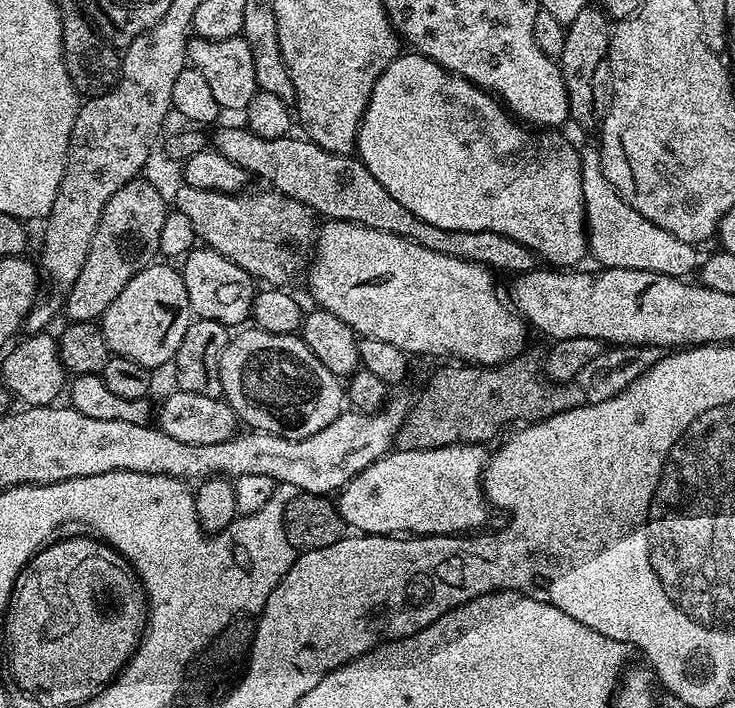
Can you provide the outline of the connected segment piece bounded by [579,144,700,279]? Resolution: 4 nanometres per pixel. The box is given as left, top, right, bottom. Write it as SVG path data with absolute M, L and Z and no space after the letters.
M581 147L580 169L583 172L583 196L585 217L588 219L589 249L601 267L618 269L654 270L680 279L690 276L699 267L700 255L695 245L684 242L674 234L654 226L630 206L606 178L602 168L599 147Z

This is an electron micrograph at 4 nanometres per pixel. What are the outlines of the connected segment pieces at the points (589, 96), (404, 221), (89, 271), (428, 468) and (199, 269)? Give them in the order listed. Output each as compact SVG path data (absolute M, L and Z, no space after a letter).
M589 6L566 26L562 54L558 58L560 73L566 82L568 95L568 114L573 121L577 120L582 127L588 128L597 123L598 107L594 98L593 77L598 64L608 58L608 47L612 37L613 21L607 12L599 6Z
M247 126L219 128L215 129L215 151L230 158L230 162L238 162L238 166L249 177L258 176L275 191L302 202L317 217L346 220L351 224L405 236L426 246L428 250L486 264L494 270L502 268L511 274L531 272L537 267L538 260L534 253L522 246L522 242L514 242L514 238L506 238L490 230L442 230L442 226L430 226L430 222L422 222L418 214L410 214L410 210L406 210L398 198L393 198L390 190L386 190L386 186L382 186L382 182L378 182L378 178L374 178L374 174L370 174L370 170L366 170L366 166L355 155L322 150L322 146L299 135L296 137L296 134L267 140L254 134Z
M144 179L126 182L122 190L114 190L114 194L110 194L110 202L106 202L106 210L102 210L102 218L98 218L98 230L94 230L94 242L90 242L90 254L86 254L86 266L82 266L78 282L74 282L64 301L62 312L65 317L69 316L69 321L99 321L110 302L126 290L126 282L160 256L158 238L170 204L164 201L163 194L150 181Z
M446 444L435 454L428 455L389 451L387 456L375 460L369 468L358 473L339 493L340 519L349 529L369 536L394 536L403 533L404 524L412 524L411 531L418 536L475 533L483 529L480 527L483 526L488 512L490 513L490 505L485 499L482 483L487 457L485 445L482 444Z
M207 246L193 248L183 257L182 264L186 294L190 298L193 313L199 319L235 326L240 323L243 325L251 317L252 299L256 297L258 288L253 283L254 277L246 270L242 270L242 266L230 262L230 258L218 254Z

